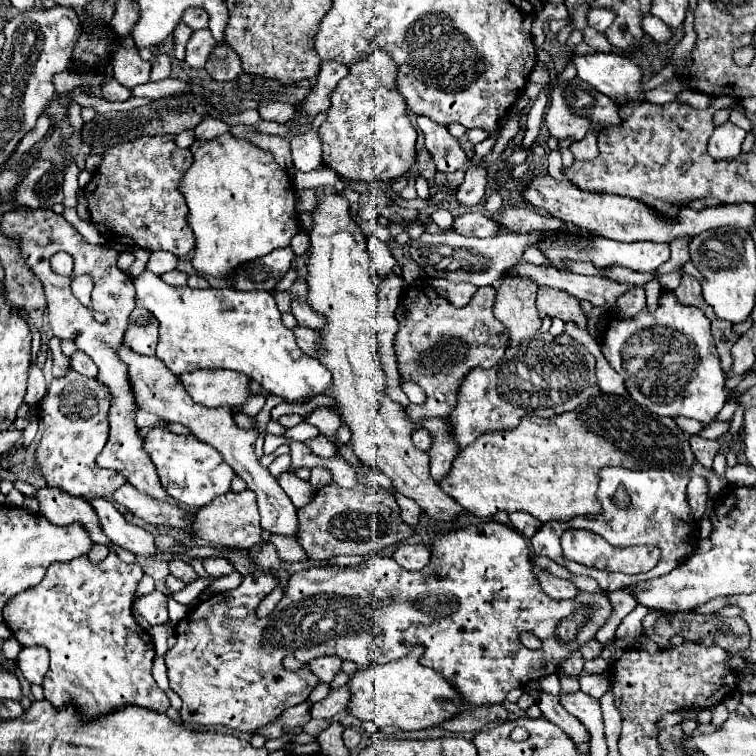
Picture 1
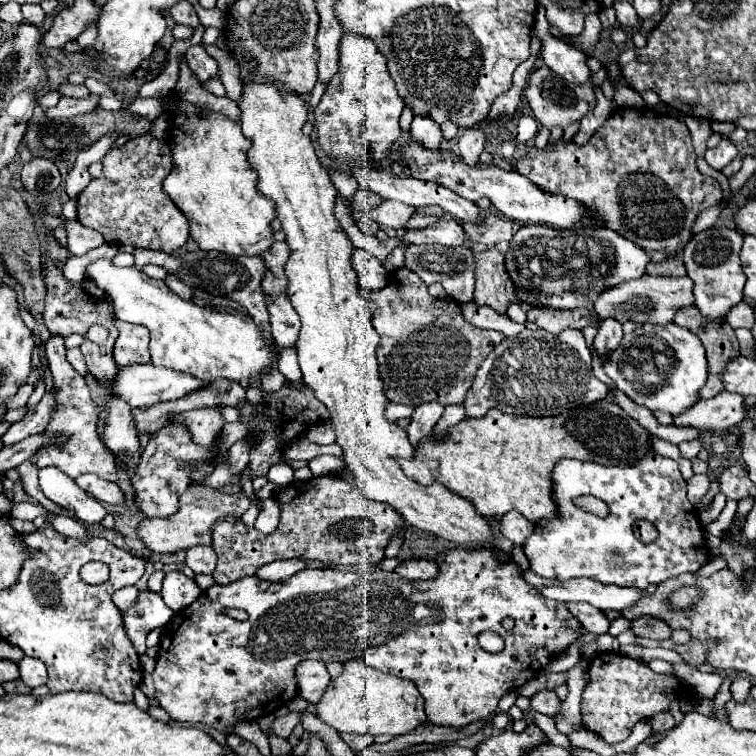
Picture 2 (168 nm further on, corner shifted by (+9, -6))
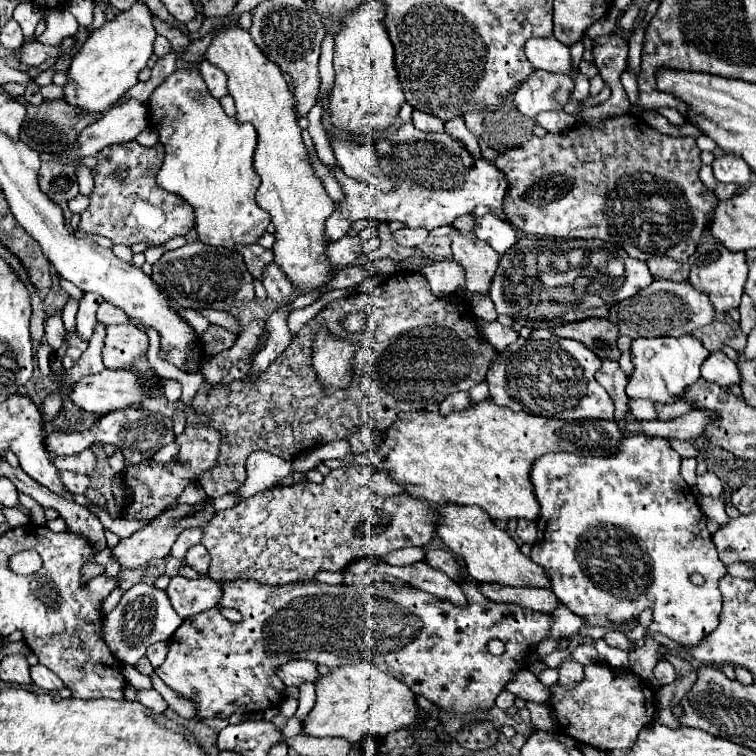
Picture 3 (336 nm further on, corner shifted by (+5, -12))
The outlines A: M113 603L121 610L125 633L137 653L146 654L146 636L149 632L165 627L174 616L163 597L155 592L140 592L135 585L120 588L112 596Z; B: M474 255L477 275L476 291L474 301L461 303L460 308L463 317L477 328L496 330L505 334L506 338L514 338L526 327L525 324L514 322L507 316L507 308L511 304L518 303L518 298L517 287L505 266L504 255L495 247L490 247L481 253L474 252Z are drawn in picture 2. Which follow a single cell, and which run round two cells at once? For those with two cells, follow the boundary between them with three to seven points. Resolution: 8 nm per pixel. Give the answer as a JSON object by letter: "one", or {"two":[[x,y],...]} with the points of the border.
{"A":{"two":[[140,592],[133,606],[128,611],[122,613]]},"B":{"two":[[473,301],[479,305],[488,305],[498,313],[506,315]]}}

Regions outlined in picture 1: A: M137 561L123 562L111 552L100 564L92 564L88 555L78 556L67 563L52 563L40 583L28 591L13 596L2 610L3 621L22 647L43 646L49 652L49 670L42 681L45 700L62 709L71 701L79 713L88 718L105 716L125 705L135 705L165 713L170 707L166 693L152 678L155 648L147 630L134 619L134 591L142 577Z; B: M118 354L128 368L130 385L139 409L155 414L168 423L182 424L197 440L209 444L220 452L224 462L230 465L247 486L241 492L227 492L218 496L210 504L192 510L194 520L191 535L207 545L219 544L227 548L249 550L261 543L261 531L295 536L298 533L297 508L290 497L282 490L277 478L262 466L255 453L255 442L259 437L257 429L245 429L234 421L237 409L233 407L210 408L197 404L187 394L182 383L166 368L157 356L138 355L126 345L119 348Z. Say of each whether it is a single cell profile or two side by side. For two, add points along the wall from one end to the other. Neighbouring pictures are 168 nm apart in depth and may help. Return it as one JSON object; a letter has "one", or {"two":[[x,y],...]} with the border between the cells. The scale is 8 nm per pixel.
{"A":"one","B":{"two":[[247,489],[256,497],[260,527],[262,529]]}}

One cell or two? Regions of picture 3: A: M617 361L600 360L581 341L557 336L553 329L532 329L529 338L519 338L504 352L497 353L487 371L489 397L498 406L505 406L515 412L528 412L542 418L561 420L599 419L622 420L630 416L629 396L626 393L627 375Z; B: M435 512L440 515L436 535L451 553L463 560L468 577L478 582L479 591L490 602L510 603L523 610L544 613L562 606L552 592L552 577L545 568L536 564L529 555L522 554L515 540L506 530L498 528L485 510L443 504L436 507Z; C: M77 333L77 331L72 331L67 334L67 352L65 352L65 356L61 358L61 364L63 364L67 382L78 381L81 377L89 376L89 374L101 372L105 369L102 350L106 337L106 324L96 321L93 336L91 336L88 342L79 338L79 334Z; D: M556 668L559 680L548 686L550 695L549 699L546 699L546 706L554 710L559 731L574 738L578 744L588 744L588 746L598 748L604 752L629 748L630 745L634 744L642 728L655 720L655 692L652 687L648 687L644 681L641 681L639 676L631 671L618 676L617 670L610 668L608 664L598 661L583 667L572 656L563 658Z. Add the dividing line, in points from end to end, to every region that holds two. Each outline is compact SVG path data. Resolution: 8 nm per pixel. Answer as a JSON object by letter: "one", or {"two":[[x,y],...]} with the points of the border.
{"A":{"two":[[602,361],[594,374],[594,378],[613,402],[614,419]]},"B":{"two":[[479,584],[481,582],[490,582],[503,586],[532,586],[551,591]]},"C":{"two":[[88,342],[78,358],[65,371]]},"D":{"two":[[584,667],[582,677],[572,687],[565,688],[558,680]]}}

